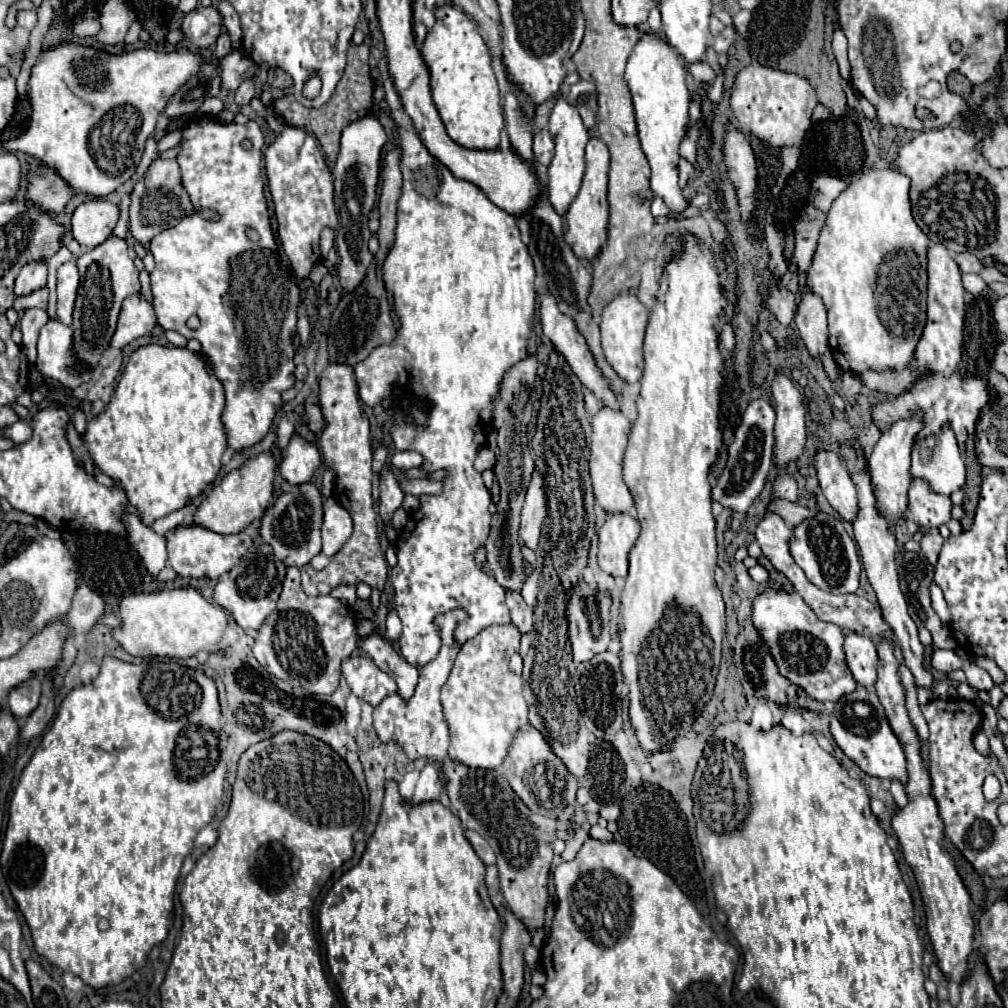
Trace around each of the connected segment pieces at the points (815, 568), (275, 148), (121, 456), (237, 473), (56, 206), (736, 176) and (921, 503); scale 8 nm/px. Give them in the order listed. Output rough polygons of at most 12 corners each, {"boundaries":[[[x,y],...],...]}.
{"boundaries":[[[818,509],[792,529],[808,581],[856,593],[862,571],[844,523]],[[304,129],[264,153],[278,237],[298,277],[336,227],[332,173]],[[132,353],[84,445],[150,521],[226,451],[200,353]],[[276,457],[230,471],[194,523],[238,533],[274,501]],[[30,171],[28,195],[58,215],[74,191],[52,171]],[[730,121],[726,167],[742,219],[754,211],[756,159],[744,133]],[[912,479],[908,517],[920,527],[952,519],[950,497]]]}

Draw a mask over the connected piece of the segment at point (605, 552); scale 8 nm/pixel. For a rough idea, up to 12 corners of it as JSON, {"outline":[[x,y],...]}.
{"outline":[[614,513],[598,529],[598,565],[626,577],[640,525]]}

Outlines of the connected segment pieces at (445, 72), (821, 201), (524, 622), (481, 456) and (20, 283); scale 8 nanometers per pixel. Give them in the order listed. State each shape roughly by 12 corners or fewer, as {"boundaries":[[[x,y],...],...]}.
{"boundaries":[[[438,5],[422,45],[448,135],[496,149],[504,109],[478,23]],[[830,175],[812,177],[813,203],[828,213],[846,181]],[[506,589],[512,623],[530,633],[534,613],[518,591]],[[490,449],[478,453],[474,467],[478,471],[494,465],[494,453]],[[44,263],[24,265],[14,293],[26,295],[46,285]]]}

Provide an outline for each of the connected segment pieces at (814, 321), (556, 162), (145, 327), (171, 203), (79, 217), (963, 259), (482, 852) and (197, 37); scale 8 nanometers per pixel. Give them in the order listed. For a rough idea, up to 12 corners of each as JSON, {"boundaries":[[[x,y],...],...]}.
{"boundaries":[[[810,291],[794,321],[816,365],[830,351],[826,307]],[[562,93],[552,109],[556,155],[548,199],[558,215],[574,201],[590,141]],[[140,293],[124,299],[110,347],[122,349],[156,325]],[[176,157],[156,159],[130,193],[140,243],[196,209]],[[112,201],[82,203],[72,235],[92,249],[110,237],[120,209]],[[970,253],[954,255],[962,273],[978,273],[982,261]],[[466,831],[470,845],[484,861],[496,863],[494,851],[480,833]],[[214,7],[184,17],[182,31],[198,49],[210,49],[222,31]]]}

